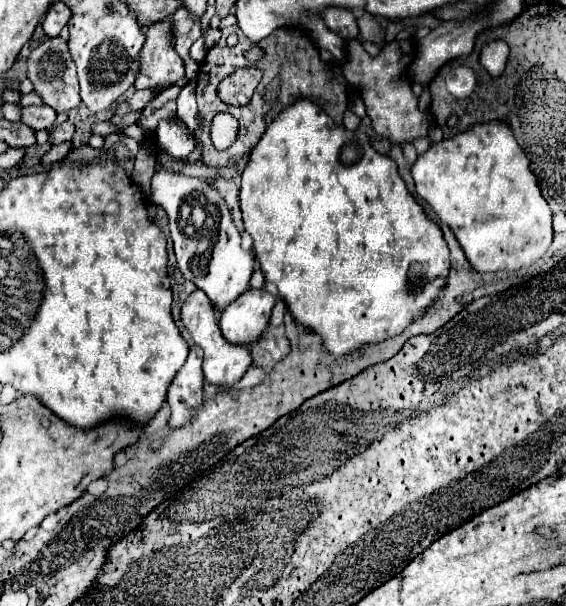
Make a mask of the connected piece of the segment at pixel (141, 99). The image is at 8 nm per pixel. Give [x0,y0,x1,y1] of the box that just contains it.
[116,89,154,115]

